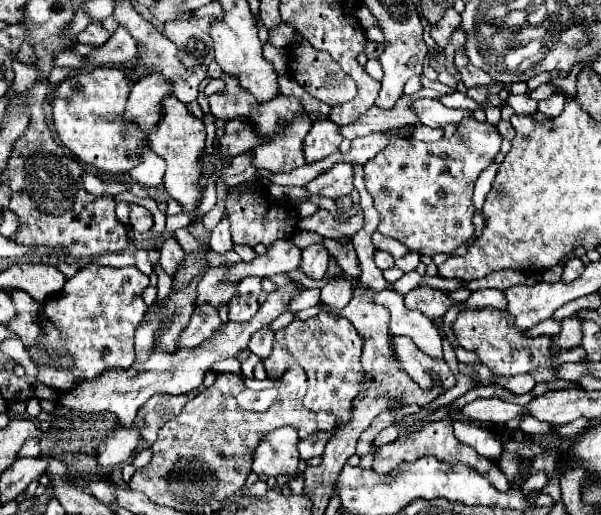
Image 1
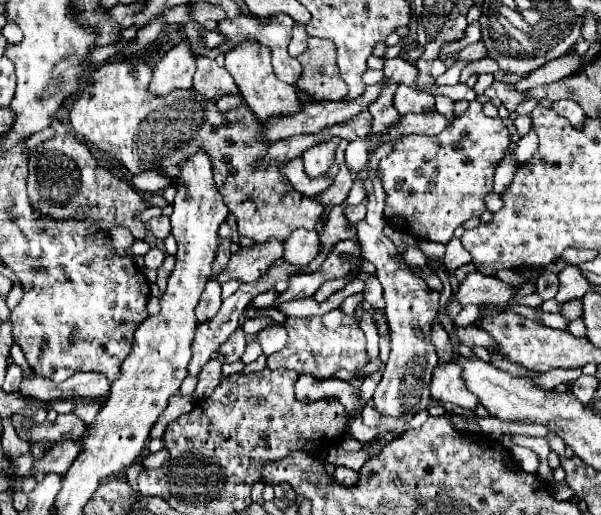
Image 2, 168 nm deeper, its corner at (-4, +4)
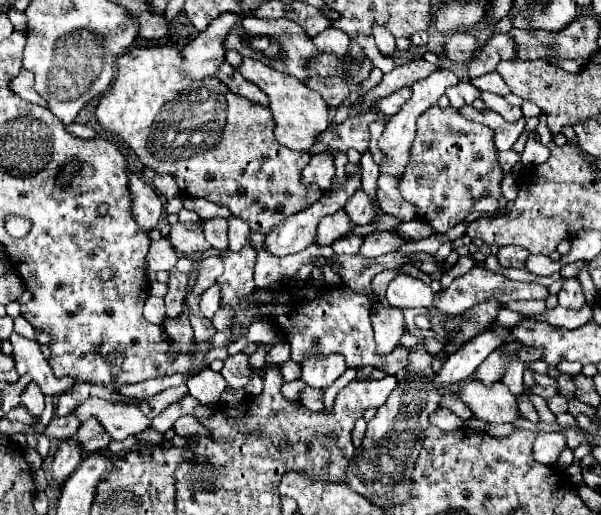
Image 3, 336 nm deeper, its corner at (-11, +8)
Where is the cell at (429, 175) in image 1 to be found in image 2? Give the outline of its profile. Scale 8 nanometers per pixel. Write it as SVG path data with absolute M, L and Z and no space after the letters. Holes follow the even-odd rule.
M478 100L470 102L468 110L458 116L452 126L436 136L404 136L402 140L398 140L398 144L394 144L394 150L380 160L380 178L386 192L386 222L404 234L412 234L416 240L448 244L460 224L470 218L480 218L486 212L484 196L492 192L494 172L504 160L508 146L508 128L500 118L488 118L482 112L482 104Z

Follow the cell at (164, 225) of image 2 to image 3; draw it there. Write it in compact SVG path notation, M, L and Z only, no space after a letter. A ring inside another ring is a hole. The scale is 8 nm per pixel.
M177 222L171 226L171 244L185 256L203 254L211 250L211 244L203 236L203 226L199 222Z

